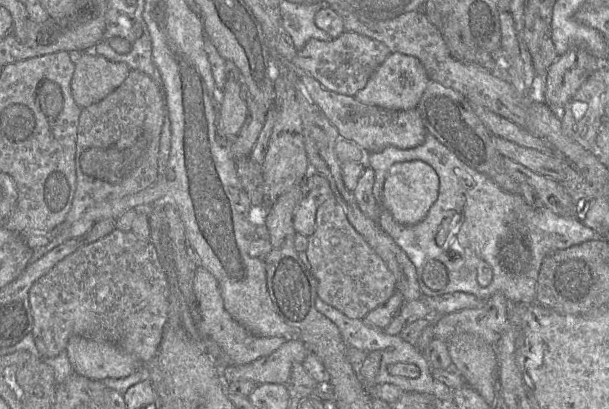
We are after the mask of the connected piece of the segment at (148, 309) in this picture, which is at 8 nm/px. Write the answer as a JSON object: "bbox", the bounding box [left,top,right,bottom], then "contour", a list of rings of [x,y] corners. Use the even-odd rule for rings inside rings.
{"bbox":[29,229,170,367],"contour":[[[115,229],[106,237],[79,248],[57,263],[48,274],[38,279],[29,290],[29,303],[33,317],[32,334],[42,357],[56,357],[65,350],[70,337],[76,335],[89,340],[112,343],[131,354],[142,367],[145,367],[155,357],[163,338],[164,325],[167,322],[170,305],[170,286],[167,275],[159,261],[155,245],[150,241],[138,239],[131,231],[124,232]]]}

